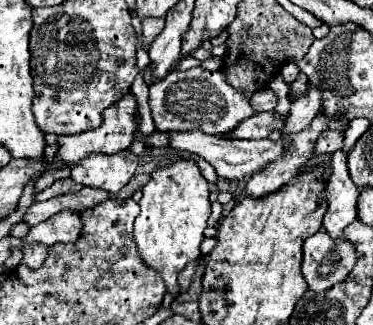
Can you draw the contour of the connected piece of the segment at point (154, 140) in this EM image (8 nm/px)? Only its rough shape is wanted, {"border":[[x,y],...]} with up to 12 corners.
{"border":[[139,131],[134,134],[137,141],[145,141],[153,148],[169,145],[166,132],[156,131],[144,136]]}

